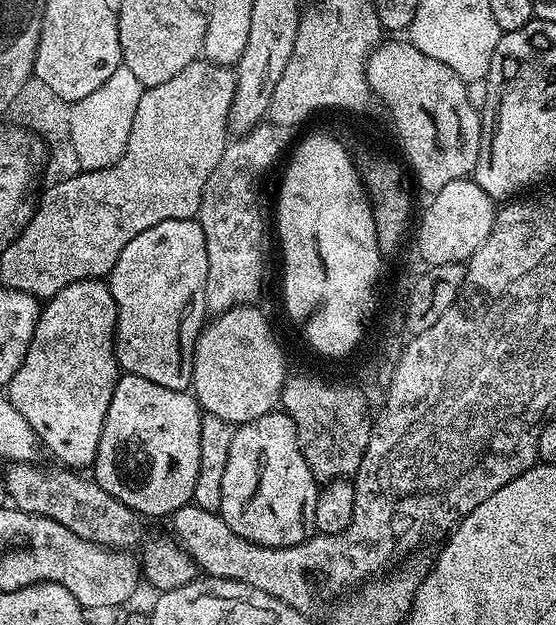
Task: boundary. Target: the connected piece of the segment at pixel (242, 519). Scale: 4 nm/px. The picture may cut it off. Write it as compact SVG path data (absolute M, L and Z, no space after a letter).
M273 411L245 425L235 426L236 434L230 443L230 459L226 459L226 475L222 475L222 503L219 514L242 539L271 549L301 545L314 533L314 507L318 482L300 450L294 423L283 411Z

